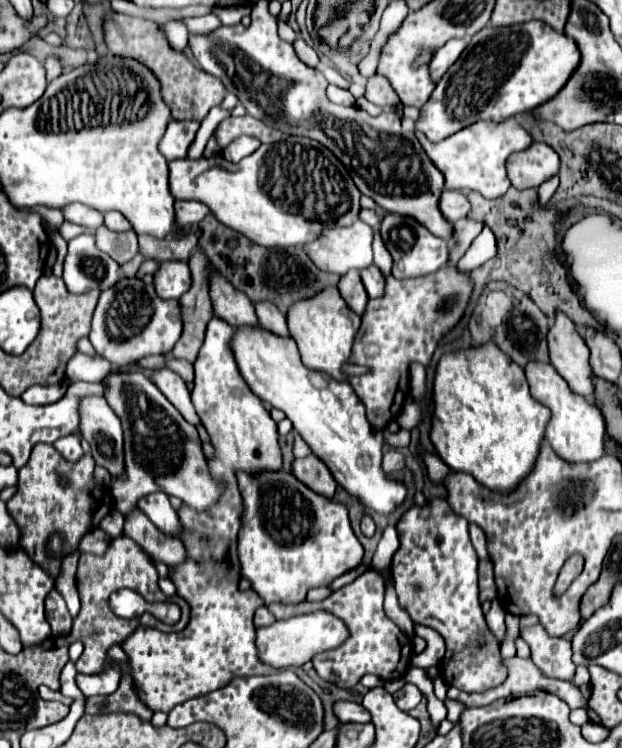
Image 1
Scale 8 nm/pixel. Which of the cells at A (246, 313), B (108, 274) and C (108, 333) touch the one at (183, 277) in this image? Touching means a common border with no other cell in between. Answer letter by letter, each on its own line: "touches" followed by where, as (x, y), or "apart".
A: apart
B: apart
C: touches (161, 297)

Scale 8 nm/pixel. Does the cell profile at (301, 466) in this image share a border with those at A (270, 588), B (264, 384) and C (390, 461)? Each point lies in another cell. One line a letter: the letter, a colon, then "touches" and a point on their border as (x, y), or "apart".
A: touches (309, 487)
B: touches (327, 468)
C: apart

